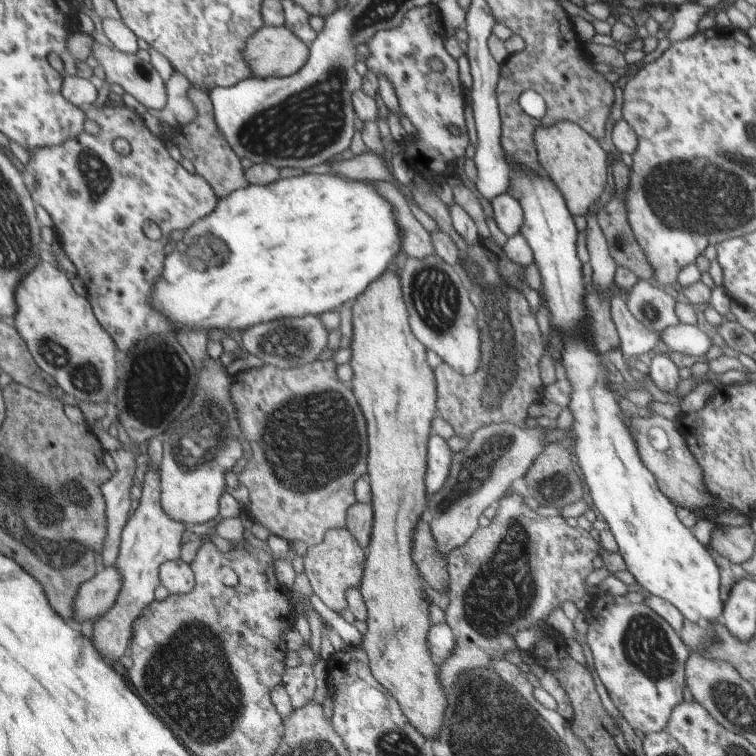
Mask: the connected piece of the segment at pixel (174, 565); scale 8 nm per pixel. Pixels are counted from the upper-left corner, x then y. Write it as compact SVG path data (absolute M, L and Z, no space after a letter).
M181 559L167 561L160 569L160 578L171 595L189 594L196 585L194 567Z

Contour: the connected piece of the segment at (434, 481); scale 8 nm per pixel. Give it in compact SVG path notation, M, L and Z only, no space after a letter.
M431 433L428 446L426 491L432 497L437 491L441 490L452 459L453 453L449 451L445 441L439 435Z

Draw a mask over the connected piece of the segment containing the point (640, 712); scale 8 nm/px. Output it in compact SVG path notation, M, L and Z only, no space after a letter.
M607 593L591 596L582 613L585 614L584 620L589 620L586 644L591 651L594 669L613 706L633 730L639 730L644 735L661 731L669 722L670 712L683 698L685 664L690 652L681 642L679 634L648 606L627 602L624 596Z

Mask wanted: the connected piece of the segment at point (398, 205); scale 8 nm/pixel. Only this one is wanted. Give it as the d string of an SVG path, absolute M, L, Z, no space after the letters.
M375 181L377 192L392 206L392 217L398 226L400 248L407 256L423 258L435 255L430 234L413 217L401 191L389 181Z

